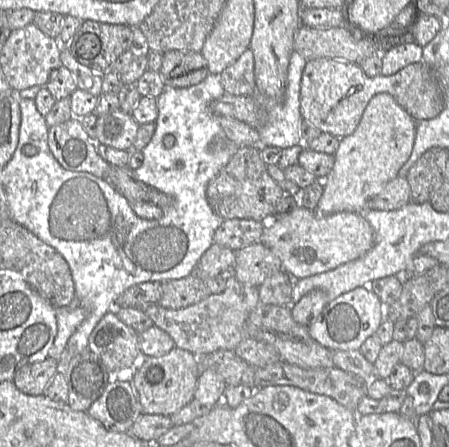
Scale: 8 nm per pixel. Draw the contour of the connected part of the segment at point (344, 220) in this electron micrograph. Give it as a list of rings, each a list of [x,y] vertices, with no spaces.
[[[296,205],[265,223],[260,241],[281,261],[291,277],[303,278],[332,270],[364,255],[374,243],[374,231],[361,212],[320,214]]]

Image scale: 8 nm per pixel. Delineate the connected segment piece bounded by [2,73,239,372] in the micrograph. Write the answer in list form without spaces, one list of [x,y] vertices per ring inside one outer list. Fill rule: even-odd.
[[[209,73],[204,80],[200,83],[189,87],[169,87],[165,86],[162,93],[157,97],[158,117],[155,121],[155,131],[149,143],[142,150],[144,161],[142,165],[133,170],[134,176],[138,181],[144,183],[146,186],[151,186],[157,190],[171,195],[173,203],[167,208],[162,209],[163,215],[158,219],[144,219],[140,218],[132,209],[131,203],[111,185],[106,179],[98,178],[93,174],[81,171],[71,171],[65,169],[53,156],[48,146],[48,126],[45,117],[38,111],[35,101],[33,99],[21,98],[19,101],[21,112],[21,123],[19,128],[19,140],[16,150],[12,158],[7,162],[2,170],[2,183],[6,193],[7,207],[9,217],[27,228],[43,242],[56,249],[67,261],[75,286],[76,299],[69,305],[74,309],[82,308],[85,311],[85,318],[81,324],[76,328],[70,336],[60,359],[57,361],[57,371],[62,372],[68,365],[71,357],[82,350],[89,348],[88,338],[97,325],[99,320],[108,312],[112,311],[115,307],[117,298],[132,285],[140,284],[143,282],[162,282],[166,280],[176,280],[194,273],[195,267],[204,252],[213,244],[213,237],[216,229],[224,221],[223,218],[218,216],[210,207],[206,198],[206,189],[209,182],[220,172],[220,170],[228,163],[230,158],[236,153],[239,148],[233,141],[231,141],[224,130],[218,123],[215,114],[211,109],[211,103],[220,98],[224,94],[224,88],[221,83],[220,74]],[[166,135],[174,135],[175,143],[172,147],[166,147],[164,144],[164,137]],[[218,140],[218,145],[213,149],[210,144],[212,141]],[[182,162],[182,167],[178,168],[177,163]]]

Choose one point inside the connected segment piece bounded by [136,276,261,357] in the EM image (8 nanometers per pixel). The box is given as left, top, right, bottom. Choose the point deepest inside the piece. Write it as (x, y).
(217, 322)

